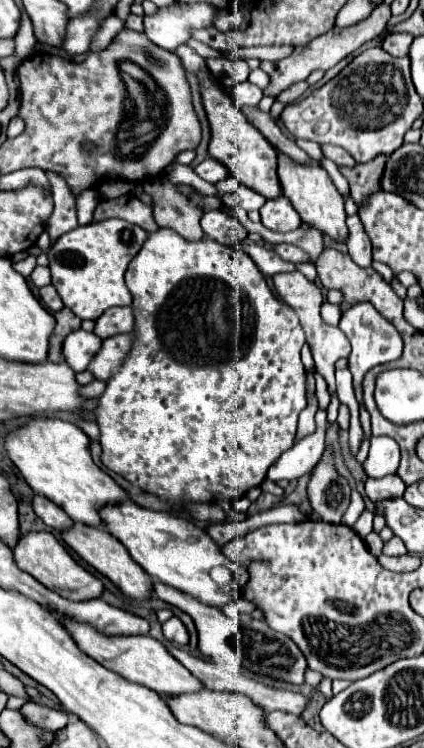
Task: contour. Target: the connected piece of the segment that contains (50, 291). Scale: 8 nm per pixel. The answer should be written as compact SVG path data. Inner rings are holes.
M45 285L45 287L41 287L41 289L39 289L39 295L41 295L43 305L45 305L49 311L57 313L57 311L63 309L63 301L61 301L61 297L57 295L57 291L53 289L53 285Z

